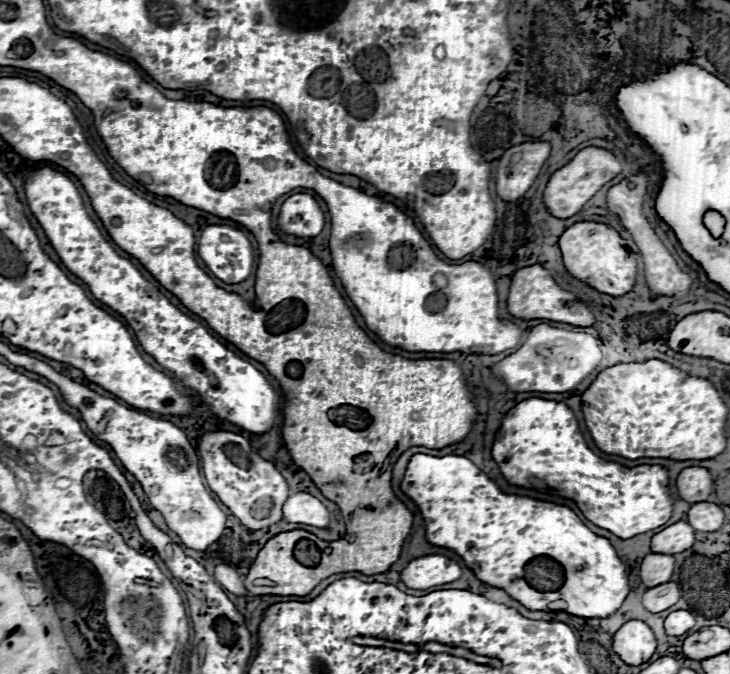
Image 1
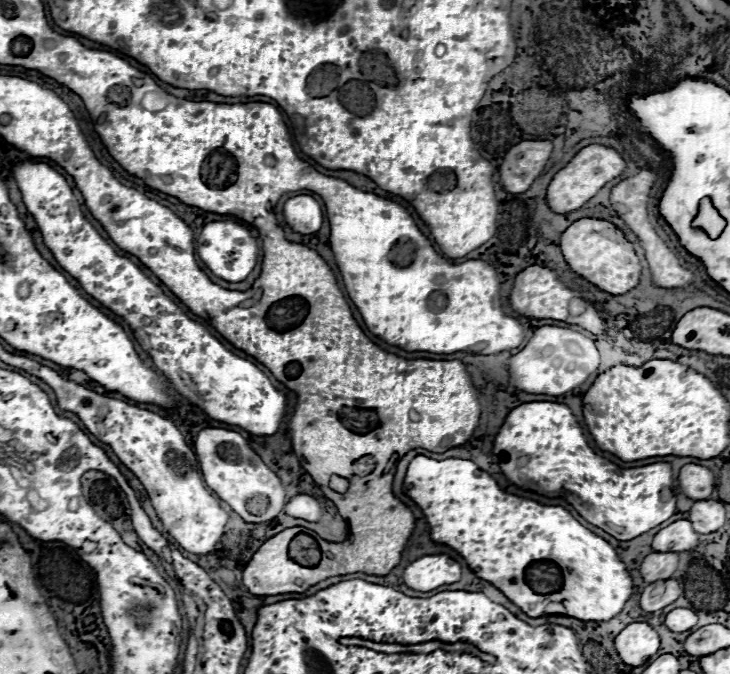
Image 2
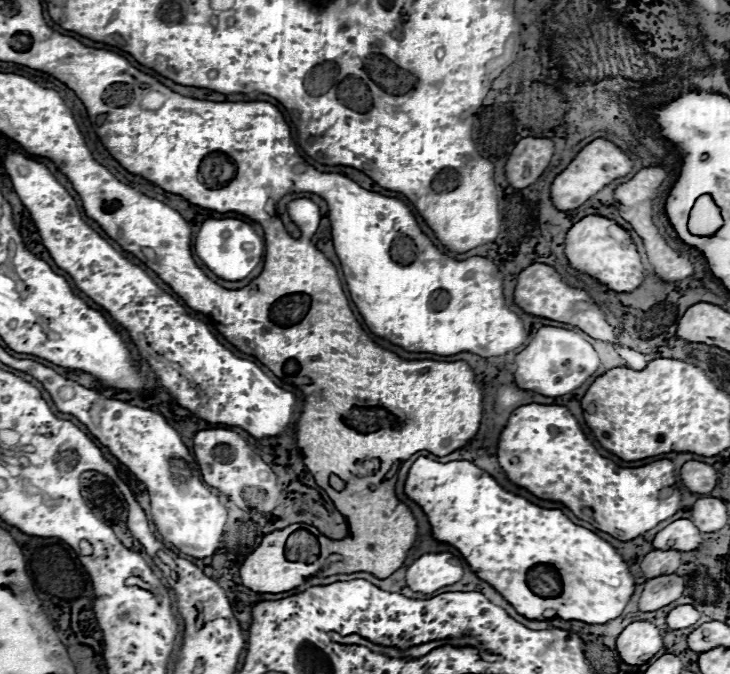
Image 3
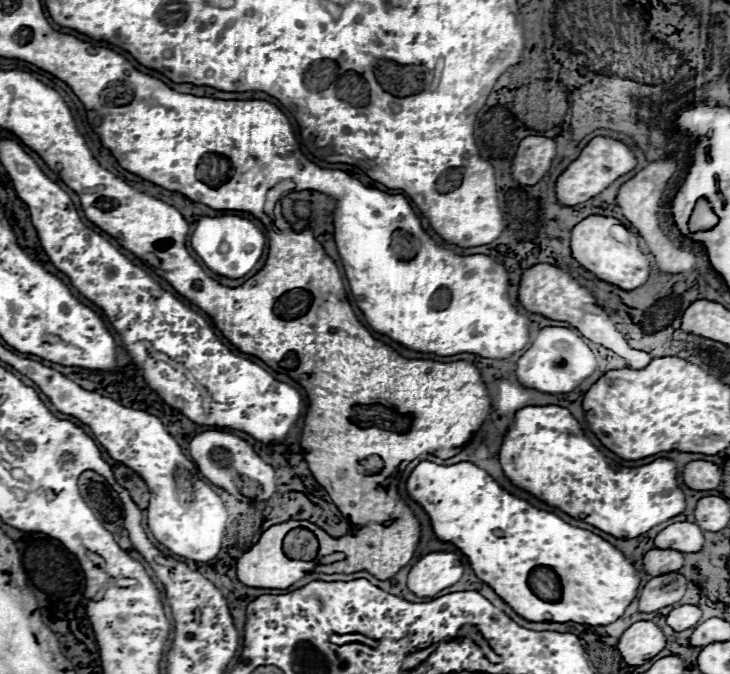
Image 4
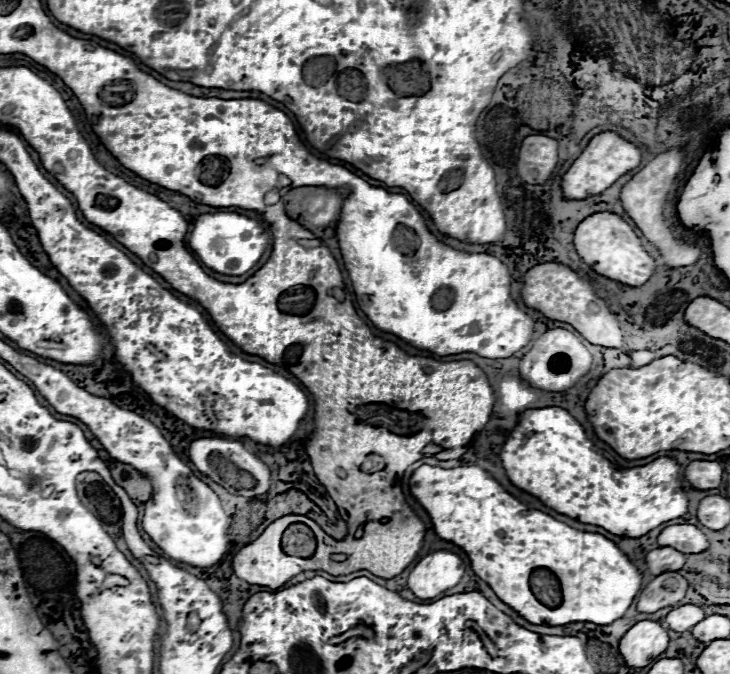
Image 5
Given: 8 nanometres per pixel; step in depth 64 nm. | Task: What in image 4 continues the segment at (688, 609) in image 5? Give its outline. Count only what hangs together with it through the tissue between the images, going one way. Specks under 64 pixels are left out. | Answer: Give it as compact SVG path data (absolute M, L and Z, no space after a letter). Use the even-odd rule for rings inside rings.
M684 604L684 606L678 606L674 608L668 616L666 616L666 622L672 630L686 630L686 628L692 628L698 624L698 620L702 618L702 610L698 606L692 606L692 604Z

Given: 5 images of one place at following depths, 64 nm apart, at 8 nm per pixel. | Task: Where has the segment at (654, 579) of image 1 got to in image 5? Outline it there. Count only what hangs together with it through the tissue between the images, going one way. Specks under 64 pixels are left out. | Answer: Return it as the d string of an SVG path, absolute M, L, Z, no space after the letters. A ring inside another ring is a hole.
M656 548L646 554L648 570L654 576L660 576L664 572L678 572L686 562L686 554L674 550L674 548Z

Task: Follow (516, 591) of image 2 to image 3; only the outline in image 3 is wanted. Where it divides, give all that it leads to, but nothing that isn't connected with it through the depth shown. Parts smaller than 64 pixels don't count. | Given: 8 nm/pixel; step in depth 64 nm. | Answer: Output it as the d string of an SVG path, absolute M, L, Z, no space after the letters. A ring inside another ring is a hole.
M420 456L408 472L404 492L428 516L434 538L460 550L476 576L492 584L528 620L542 620L542 612L554 608L562 620L606 624L622 614L634 594L636 582L614 546L574 524L562 510L540 508L506 492L468 460L434 462ZM536 564L552 564L558 570L562 594L554 600L540 598L528 588L526 572Z

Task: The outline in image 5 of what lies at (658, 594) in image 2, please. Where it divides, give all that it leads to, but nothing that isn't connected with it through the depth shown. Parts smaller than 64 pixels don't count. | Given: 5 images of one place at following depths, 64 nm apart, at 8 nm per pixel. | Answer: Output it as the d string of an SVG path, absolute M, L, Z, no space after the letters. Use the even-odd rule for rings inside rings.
M664 572L642 590L638 598L638 612L652 614L664 606L672 606L684 598L686 590L686 578L682 578L678 572Z

